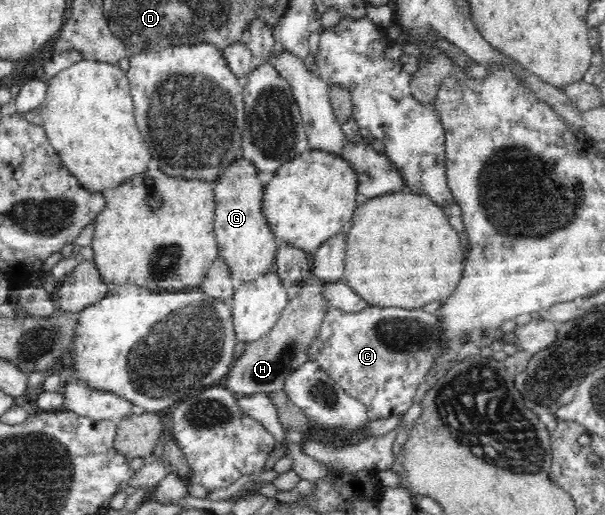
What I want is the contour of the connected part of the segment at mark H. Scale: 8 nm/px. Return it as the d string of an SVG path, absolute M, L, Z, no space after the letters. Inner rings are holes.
M314 277L300 284L299 292L289 301L277 324L265 336L248 343L243 354L234 361L229 376L222 383L225 388L238 396L270 393L283 388L285 377L291 374L294 367L307 361L310 342L325 318L325 310L329 308L322 296L325 284Z

